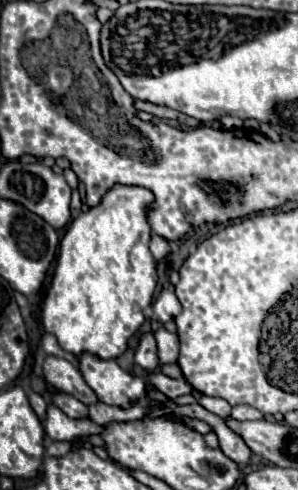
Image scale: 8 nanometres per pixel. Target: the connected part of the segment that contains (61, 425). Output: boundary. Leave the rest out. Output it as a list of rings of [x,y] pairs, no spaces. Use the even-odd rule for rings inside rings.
[[[48,406],[48,416],[46,416],[46,434],[52,440],[72,440],[76,438],[88,438],[94,434],[102,432],[102,426],[94,424],[92,420],[72,420],[64,412],[60,412],[56,406]]]

